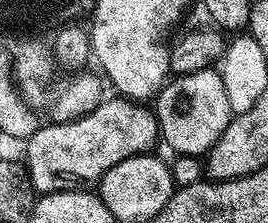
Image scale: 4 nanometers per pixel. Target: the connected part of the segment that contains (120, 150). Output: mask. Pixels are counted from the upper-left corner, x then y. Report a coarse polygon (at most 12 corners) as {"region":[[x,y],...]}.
{"region":[[122,96],[25,142],[32,191],[95,188],[154,151],[159,122]]}

